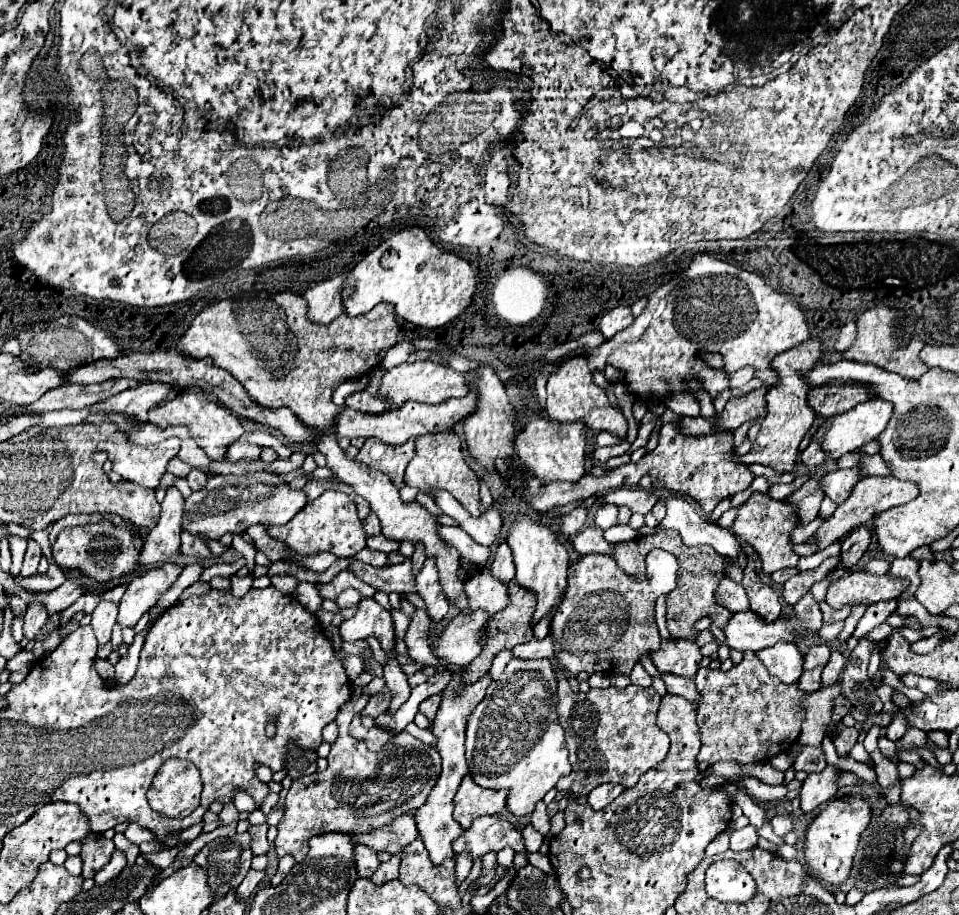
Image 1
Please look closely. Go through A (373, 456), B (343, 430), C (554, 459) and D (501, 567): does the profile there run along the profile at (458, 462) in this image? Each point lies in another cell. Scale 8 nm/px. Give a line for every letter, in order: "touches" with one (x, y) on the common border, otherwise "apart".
A: touches (409, 461)
B: touches (433, 432)
C: apart
D: apart

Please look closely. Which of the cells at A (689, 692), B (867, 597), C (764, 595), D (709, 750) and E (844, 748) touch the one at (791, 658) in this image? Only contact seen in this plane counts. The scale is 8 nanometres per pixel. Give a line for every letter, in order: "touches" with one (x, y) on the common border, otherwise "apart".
A: apart
B: apart
C: apart
D: touches (772, 674)
E: apart

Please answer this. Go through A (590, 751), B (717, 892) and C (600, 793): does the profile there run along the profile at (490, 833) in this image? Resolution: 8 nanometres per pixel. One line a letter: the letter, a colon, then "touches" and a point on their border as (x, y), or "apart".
A: apart
B: apart
C: apart

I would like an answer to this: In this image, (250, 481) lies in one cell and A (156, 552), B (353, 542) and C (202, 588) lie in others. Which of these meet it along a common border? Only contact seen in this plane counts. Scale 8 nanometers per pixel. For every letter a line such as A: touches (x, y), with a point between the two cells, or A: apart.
A: touches (181, 515)
B: touches (289, 519)
C: apart

